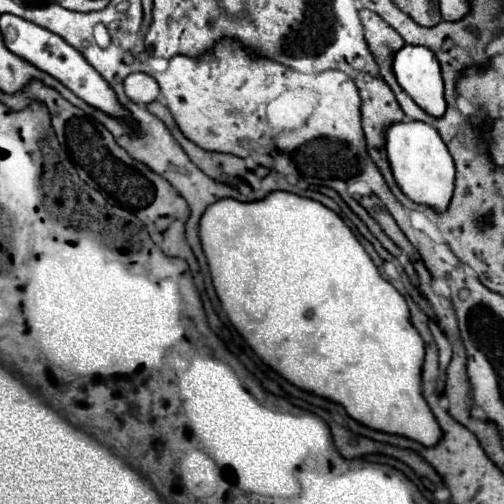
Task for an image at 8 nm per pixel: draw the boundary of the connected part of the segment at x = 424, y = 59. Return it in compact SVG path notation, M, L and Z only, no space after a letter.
M405 45L395 53L393 71L405 93L429 115L443 117L447 111L441 65L427 47Z

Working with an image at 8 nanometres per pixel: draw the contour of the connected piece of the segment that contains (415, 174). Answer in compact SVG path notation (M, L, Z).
M401 121L387 127L385 139L389 165L401 191L419 205L427 205L439 213L447 211L455 189L455 161L441 135L427 123Z

